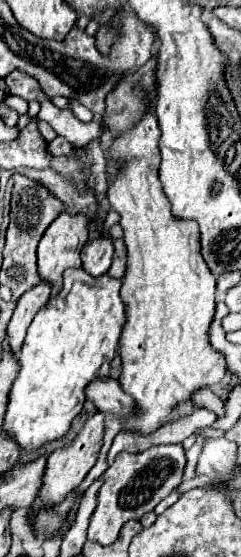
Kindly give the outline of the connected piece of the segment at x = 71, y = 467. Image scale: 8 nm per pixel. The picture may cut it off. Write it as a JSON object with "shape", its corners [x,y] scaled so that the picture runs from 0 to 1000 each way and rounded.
{"shape":[[[402,740],[394,747],[378,747],[361,754],[361,761],[344,765],[336,779],[311,786],[303,797],[286,797],[261,808],[228,808],[195,822],[195,837],[187,837],[187,847],[178,847],[178,869],[170,869],[170,880],[154,887],[154,901],[129,908],[129,916],[228,912],[237,905],[253,905],[278,894],[278,887],[295,880],[311,880],[344,865],[353,851],[386,840],[386,833],[402,826],[402,815],[411,815],[411,804],[419,804],[419,790],[427,790],[427,754],[436,754],[436,743],[427,740]]]}

